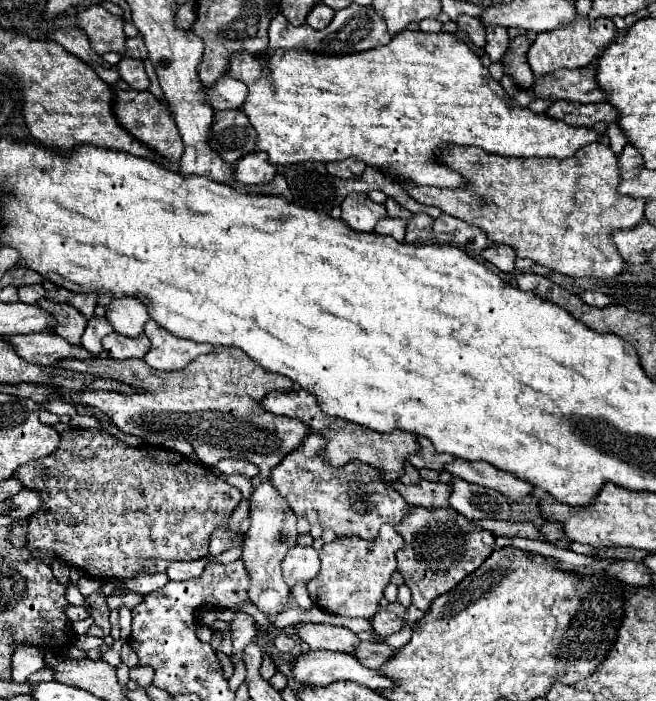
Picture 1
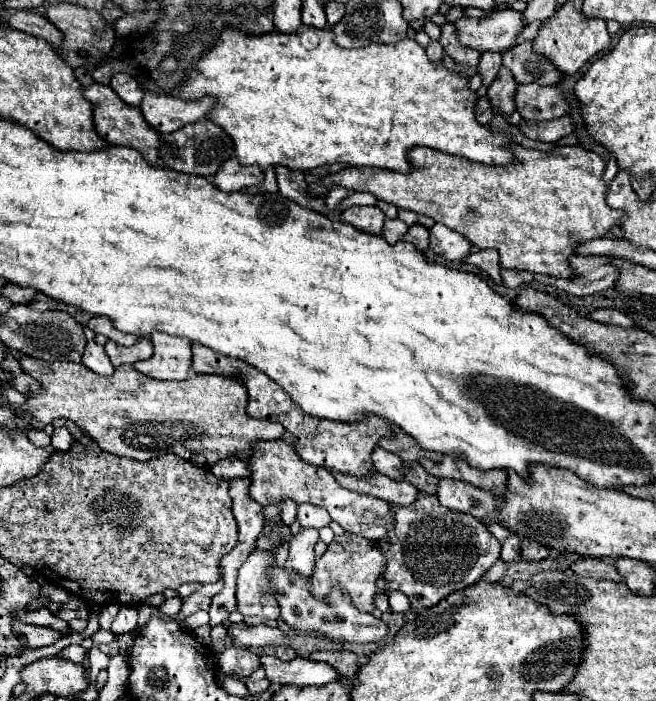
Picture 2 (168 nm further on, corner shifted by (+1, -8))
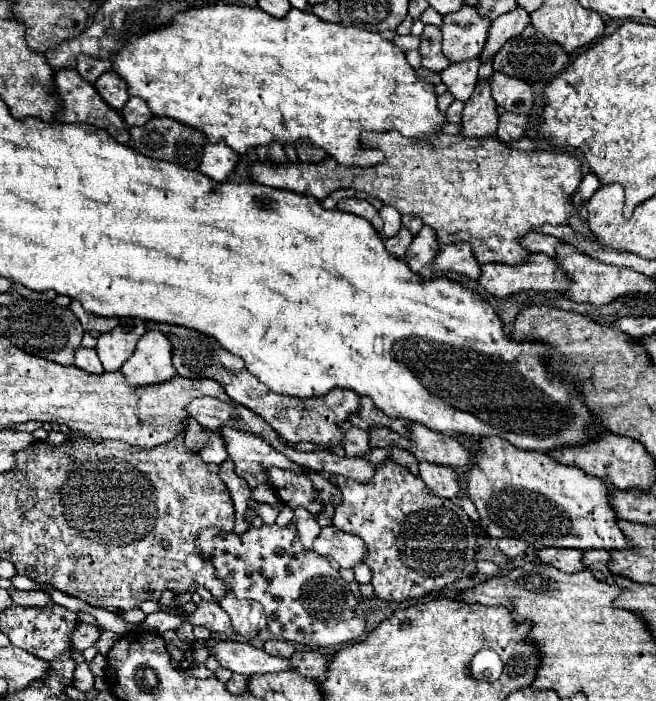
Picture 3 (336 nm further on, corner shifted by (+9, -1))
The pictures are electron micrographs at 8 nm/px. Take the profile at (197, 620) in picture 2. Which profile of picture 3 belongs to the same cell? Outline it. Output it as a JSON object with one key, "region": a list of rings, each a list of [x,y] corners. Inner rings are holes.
{"region":[[[159,610],[159,612],[153,612],[149,614],[143,622],[141,622],[141,630],[149,630],[149,632],[167,632],[167,630],[175,630],[177,626],[181,626],[183,620],[173,614],[173,612],[165,612],[165,610]]]}

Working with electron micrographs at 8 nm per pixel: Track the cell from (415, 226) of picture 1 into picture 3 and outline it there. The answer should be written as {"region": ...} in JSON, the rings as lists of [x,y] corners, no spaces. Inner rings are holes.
{"region":[[[401,228],[397,236],[393,236],[393,238],[385,238],[385,248],[389,250],[391,256],[401,258],[401,256],[405,254],[405,250],[409,248],[411,240],[413,240],[413,236],[409,234],[409,230],[407,230],[407,228]]]}

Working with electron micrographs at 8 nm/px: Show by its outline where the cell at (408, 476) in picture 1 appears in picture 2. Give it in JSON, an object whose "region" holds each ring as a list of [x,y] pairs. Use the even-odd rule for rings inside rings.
{"region":[[[375,449],[373,451],[373,465],[377,465],[377,471],[381,475],[387,475],[395,481],[403,481],[405,479],[405,471],[403,471],[403,463],[401,459],[397,459],[397,455],[385,451],[385,449]]]}

